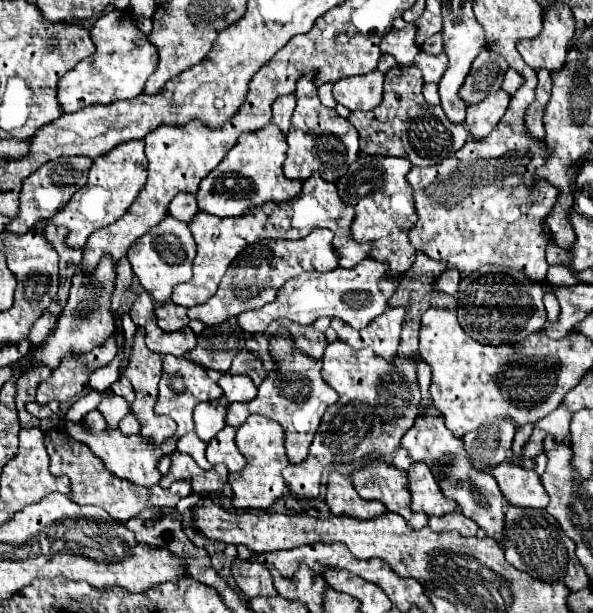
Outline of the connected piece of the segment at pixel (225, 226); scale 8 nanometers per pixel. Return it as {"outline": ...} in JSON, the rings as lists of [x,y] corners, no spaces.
{"outline":[[[312,173],[302,183],[302,191],[296,199],[288,203],[266,203],[258,209],[254,209],[248,215],[238,215],[238,217],[216,217],[210,213],[200,211],[192,221],[190,221],[190,231],[194,235],[198,253],[194,259],[194,277],[190,283],[176,285],[176,291],[172,293],[172,301],[182,307],[194,307],[200,303],[206,303],[218,289],[218,283],[234,257],[250,245],[256,243],[264,237],[270,239],[302,239],[306,237],[314,227],[328,227],[334,231],[334,247],[340,255],[340,265],[342,267],[354,267],[362,259],[368,257],[372,243],[358,243],[350,237],[350,225],[354,221],[354,209],[350,205],[344,205],[342,199],[338,197],[338,189],[334,183],[326,183],[318,173]]]}

